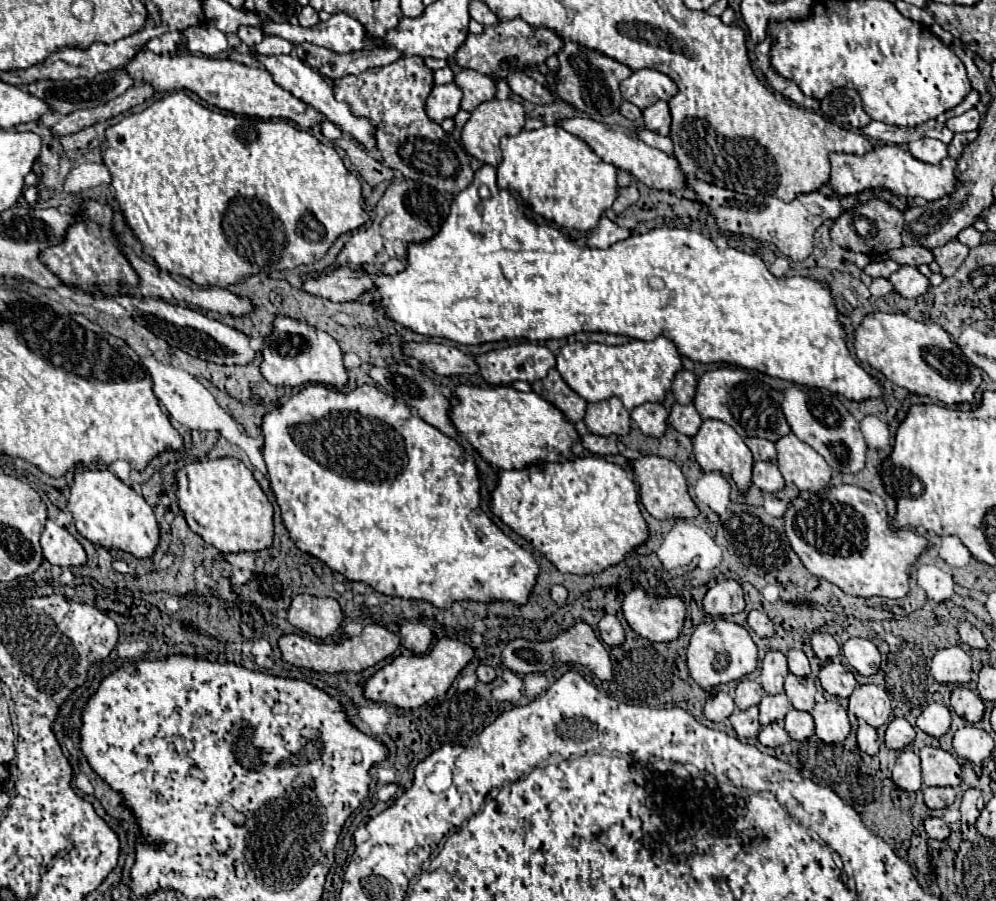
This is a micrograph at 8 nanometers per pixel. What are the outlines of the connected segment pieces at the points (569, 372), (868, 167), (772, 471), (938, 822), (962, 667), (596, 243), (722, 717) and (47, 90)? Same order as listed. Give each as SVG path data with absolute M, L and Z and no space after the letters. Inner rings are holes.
M656 337L654 341L630 341L616 347L576 341L566 343L556 355L556 369L582 399L598 403L616 395L628 411L646 401L662 401L680 365L680 355L674 343L666 337Z
M880 145L862 157L830 153L830 165L832 165L832 173L826 187L830 189L832 195L840 195L840 197L858 195L862 191L872 189L872 191L890 191L894 195L902 195L910 199L922 197L926 201L936 201L954 191L956 161L952 157L942 159L938 165L930 165L918 161L898 145Z
M754 461L752 483L766 493L774 493L784 487L782 473L778 471L778 465L774 461Z
M928 817L924 821L924 827L926 827L926 833L932 839L938 839L938 841L942 841L942 839L946 839L950 835L950 827L942 819L938 819L938 817Z
M958 645L938 649L934 659L932 659L930 673L934 675L934 679L938 683L960 683L960 685L964 685L970 681L970 675L972 675L972 659Z
M602 217L598 227L594 229L594 233L588 237L588 245L590 247L598 247L598 249L606 249L618 241L624 241L632 235L630 229L616 225L614 221L610 221L608 217Z
M720 691L720 693L712 695L712 697L708 697L706 707L704 707L704 715L710 721L716 721L718 723L718 721L726 721L732 715L734 709L736 709L736 705L734 705L732 697L728 693Z
M114 69L114 71L106 71L106 73L98 73L96 77L78 77L78 79L70 79L70 81L54 81L54 79L42 79L42 81L32 81L26 85L20 85L26 93L30 93L32 97L44 101L52 111L68 115L72 111L80 111L80 109L92 109L98 107L100 103L108 103L110 99L122 95L126 89L130 89L134 85L134 79L130 77L130 73L126 69Z

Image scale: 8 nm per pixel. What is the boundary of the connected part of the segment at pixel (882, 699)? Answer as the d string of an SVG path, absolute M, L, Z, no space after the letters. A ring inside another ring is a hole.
M866 683L854 689L850 695L850 713L854 713L858 719L866 721L872 727L880 727L888 721L892 709L890 709L890 697L884 687L878 687L874 683Z

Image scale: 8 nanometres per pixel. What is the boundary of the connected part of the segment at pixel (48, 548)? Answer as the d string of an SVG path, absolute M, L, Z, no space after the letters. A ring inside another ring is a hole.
M50 519L46 521L40 545L42 545L44 559L50 561L52 565L70 567L70 565L86 563L86 553L82 545L64 527L60 527Z

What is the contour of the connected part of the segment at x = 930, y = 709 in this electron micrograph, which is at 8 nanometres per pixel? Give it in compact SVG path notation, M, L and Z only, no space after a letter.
M930 703L918 717L916 725L928 735L940 737L950 729L950 709L944 703Z

